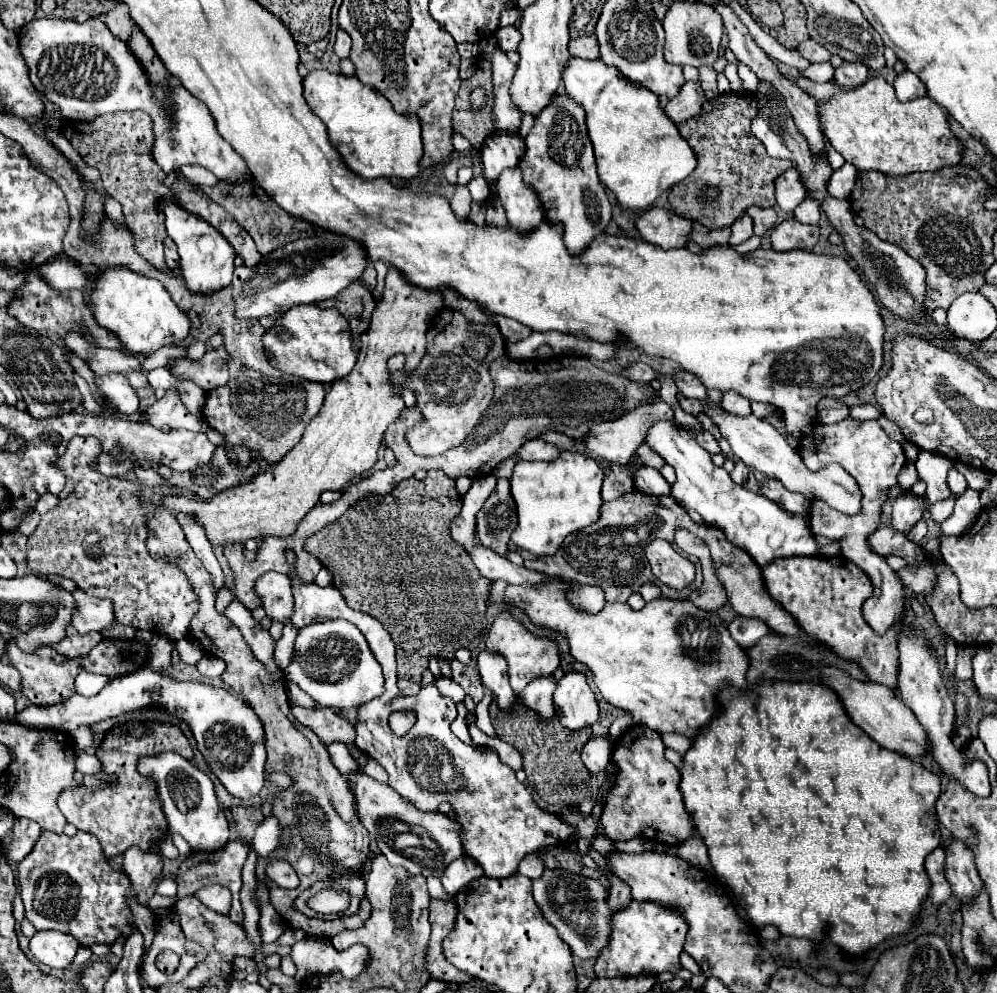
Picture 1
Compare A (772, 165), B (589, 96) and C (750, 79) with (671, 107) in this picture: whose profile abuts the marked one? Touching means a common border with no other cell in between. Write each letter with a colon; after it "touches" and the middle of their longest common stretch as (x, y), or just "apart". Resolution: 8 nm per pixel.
A: touches (693, 116)
B: touches (668, 116)
C: apart

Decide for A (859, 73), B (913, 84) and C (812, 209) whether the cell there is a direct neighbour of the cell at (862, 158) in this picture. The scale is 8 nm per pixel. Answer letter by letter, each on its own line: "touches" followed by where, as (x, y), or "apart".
A: touches (859, 85)
B: touches (905, 101)
C: apart

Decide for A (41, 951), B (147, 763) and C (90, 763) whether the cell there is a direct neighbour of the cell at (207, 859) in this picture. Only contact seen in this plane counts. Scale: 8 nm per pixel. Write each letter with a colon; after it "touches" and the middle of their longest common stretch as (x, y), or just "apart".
A: apart
B: touches (213, 851)
C: apart

